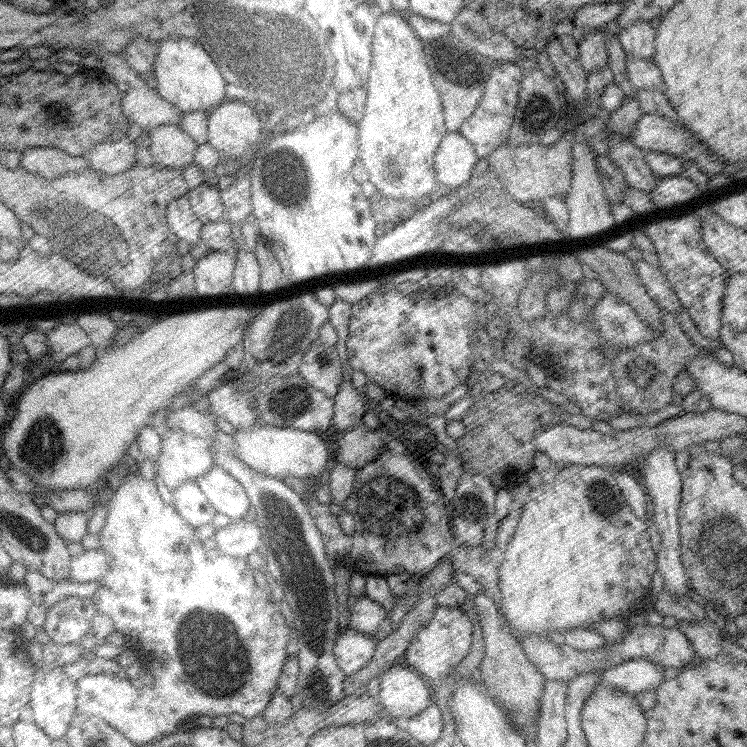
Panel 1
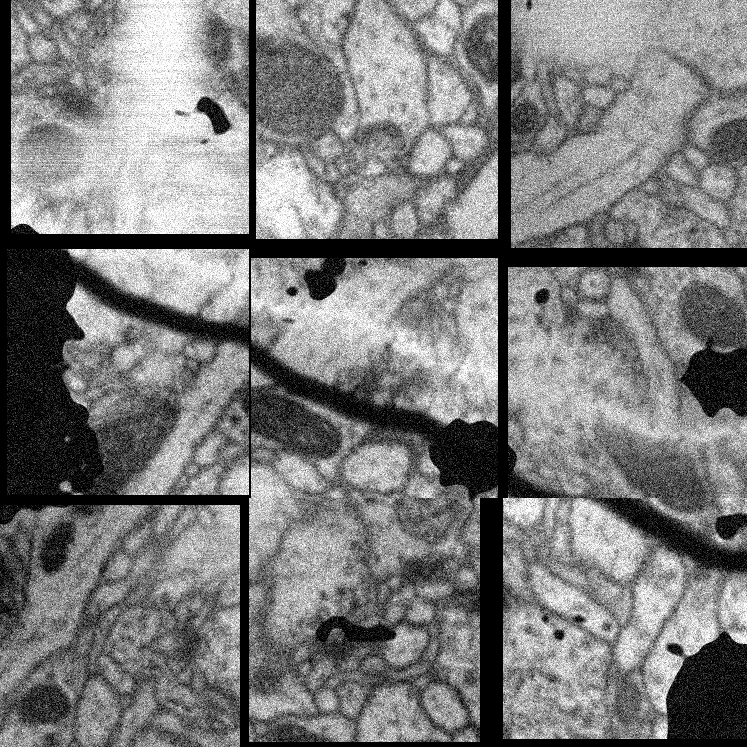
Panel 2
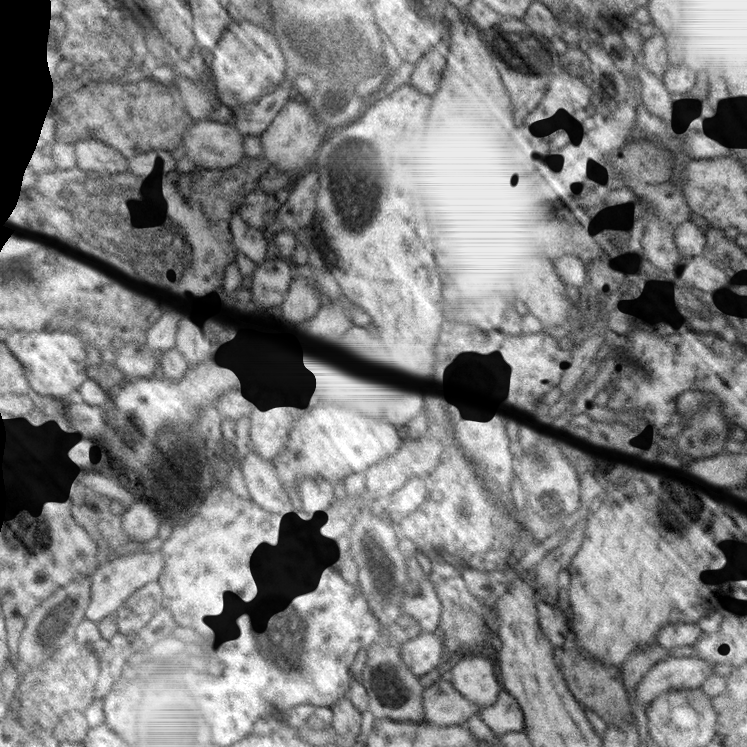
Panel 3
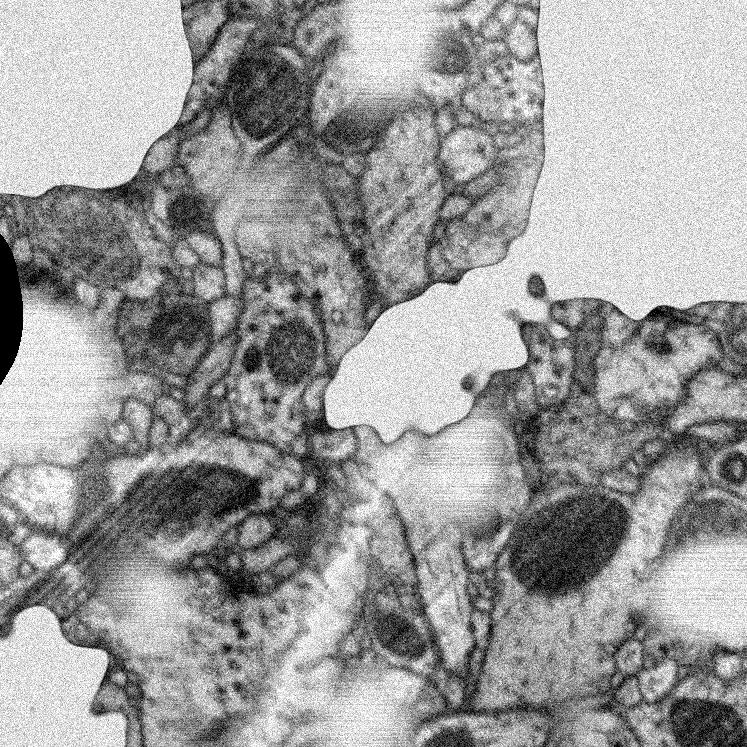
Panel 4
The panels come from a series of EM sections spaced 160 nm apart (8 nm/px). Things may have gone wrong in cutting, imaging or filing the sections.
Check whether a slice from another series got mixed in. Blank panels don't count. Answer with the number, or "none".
none

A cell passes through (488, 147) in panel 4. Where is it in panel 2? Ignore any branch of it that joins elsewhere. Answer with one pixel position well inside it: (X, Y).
(429, 153)

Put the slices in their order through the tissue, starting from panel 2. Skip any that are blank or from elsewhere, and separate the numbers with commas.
2, 1, 3, 4

